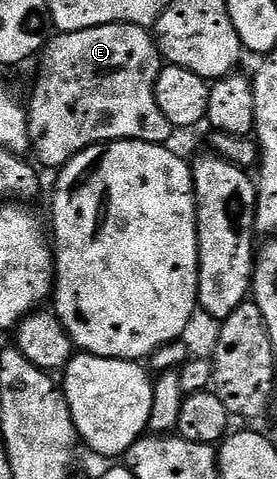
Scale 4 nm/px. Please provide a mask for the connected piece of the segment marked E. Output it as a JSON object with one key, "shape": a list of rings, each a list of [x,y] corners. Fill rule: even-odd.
{"shape":[[[105,24],[88,30],[58,32],[49,37],[40,53],[41,60],[42,69],[30,96],[26,121],[33,159],[43,169],[61,170],[72,157],[94,144],[108,144],[112,140],[143,140],[149,144],[169,141],[172,135],[170,123],[164,118],[160,106],[150,102],[145,108],[137,100],[139,96],[153,97],[156,78],[164,67],[155,37],[147,29],[135,24]],[[128,78],[134,80],[130,89]]]}

